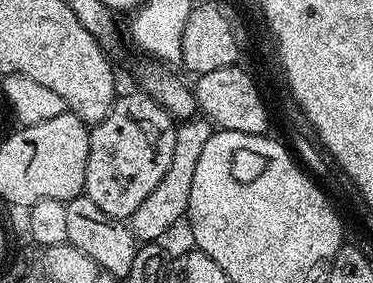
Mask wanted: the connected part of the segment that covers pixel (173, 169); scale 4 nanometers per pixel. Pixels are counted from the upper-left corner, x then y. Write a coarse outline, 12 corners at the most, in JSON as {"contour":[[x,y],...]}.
{"contour":[[213,125],[176,127],[165,178],[129,218],[139,242],[159,242],[187,215]]}

